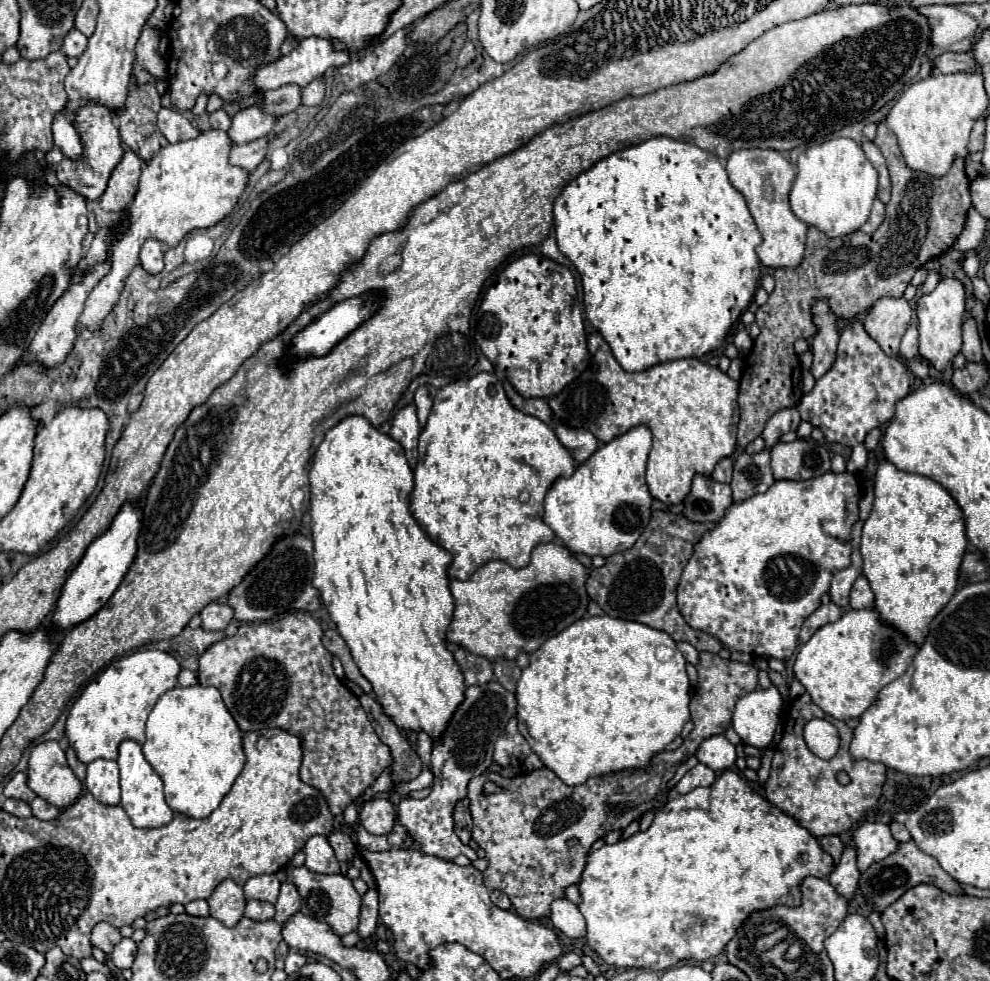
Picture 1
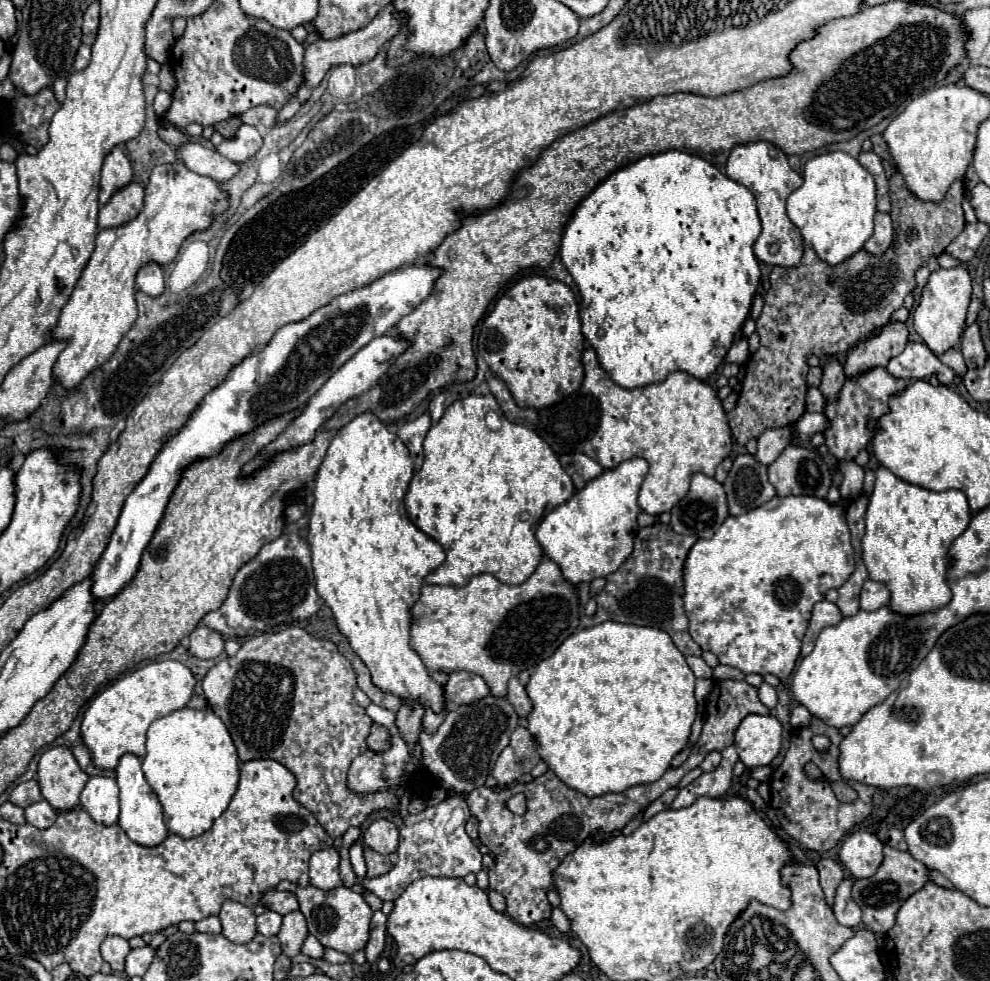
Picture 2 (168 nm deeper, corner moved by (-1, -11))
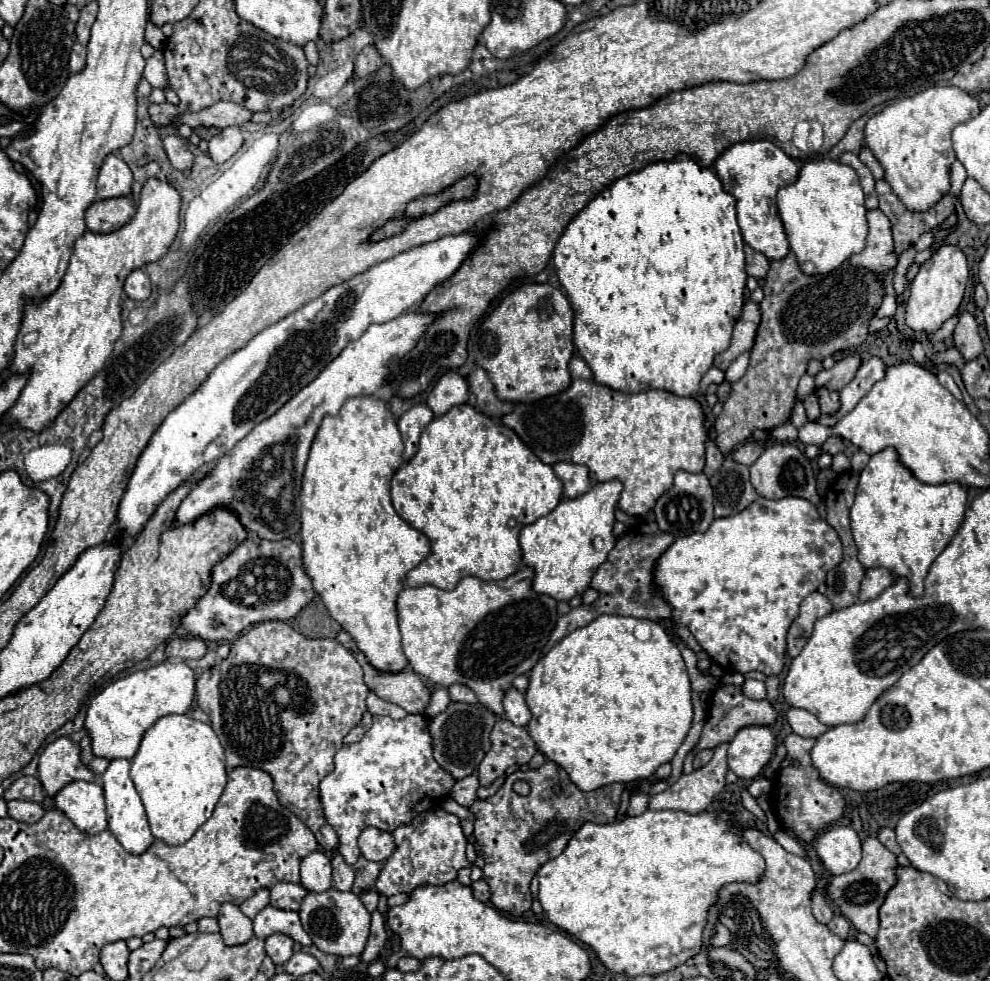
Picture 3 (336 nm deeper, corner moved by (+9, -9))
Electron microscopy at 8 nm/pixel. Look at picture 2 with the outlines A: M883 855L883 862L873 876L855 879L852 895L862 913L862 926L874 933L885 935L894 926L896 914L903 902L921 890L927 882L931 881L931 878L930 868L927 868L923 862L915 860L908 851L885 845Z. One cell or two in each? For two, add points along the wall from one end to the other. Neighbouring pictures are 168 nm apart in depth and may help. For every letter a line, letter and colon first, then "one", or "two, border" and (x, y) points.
A: one

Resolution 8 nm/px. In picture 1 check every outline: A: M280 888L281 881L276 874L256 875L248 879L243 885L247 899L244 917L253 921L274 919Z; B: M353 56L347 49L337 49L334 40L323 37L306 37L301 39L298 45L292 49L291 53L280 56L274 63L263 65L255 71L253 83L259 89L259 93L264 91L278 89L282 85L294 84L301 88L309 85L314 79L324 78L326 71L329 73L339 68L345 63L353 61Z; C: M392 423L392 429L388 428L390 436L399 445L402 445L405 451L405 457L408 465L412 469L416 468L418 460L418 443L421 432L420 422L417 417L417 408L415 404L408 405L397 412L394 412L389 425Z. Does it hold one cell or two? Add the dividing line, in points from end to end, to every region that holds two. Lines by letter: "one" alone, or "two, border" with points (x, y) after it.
A: two, border (247, 901), (256, 899), (274, 904)
B: one
C: one

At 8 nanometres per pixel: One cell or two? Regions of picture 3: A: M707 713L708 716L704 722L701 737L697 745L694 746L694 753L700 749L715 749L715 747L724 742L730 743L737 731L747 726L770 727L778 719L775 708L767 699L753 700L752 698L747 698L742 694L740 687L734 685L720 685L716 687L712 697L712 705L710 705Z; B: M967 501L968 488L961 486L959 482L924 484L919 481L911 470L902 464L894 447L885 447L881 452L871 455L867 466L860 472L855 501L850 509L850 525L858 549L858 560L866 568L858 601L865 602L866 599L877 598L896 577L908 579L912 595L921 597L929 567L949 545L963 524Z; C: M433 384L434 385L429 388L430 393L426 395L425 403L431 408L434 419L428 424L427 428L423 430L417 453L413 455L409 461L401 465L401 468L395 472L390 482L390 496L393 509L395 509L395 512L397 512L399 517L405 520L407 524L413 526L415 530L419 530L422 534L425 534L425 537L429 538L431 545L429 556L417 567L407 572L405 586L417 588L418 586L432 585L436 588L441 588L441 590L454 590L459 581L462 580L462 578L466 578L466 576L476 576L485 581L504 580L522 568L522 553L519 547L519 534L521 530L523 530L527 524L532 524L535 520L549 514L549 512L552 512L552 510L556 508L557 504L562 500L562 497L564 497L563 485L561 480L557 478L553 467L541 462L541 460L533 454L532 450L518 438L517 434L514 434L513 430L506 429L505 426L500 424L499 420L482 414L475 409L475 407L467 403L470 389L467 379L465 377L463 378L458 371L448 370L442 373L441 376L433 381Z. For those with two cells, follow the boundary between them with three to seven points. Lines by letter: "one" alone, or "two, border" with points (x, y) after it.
A: one
B: two, border (866, 569), (882, 566), (889, 569), (896, 576)
C: two, border (467, 403), (453, 405), (445, 413), (434, 417)

